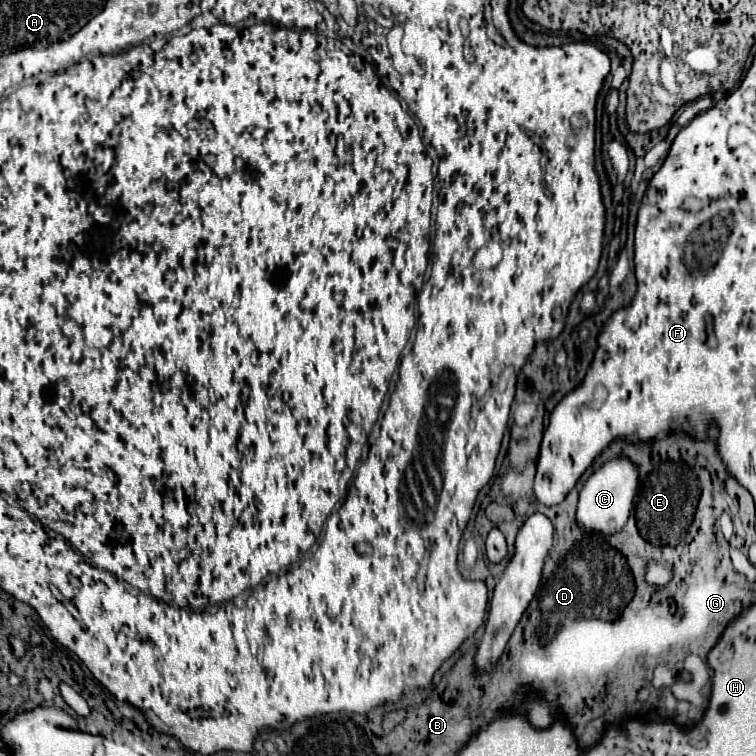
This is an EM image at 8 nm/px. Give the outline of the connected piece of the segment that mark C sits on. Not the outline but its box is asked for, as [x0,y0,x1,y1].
[576,457,638,533]

